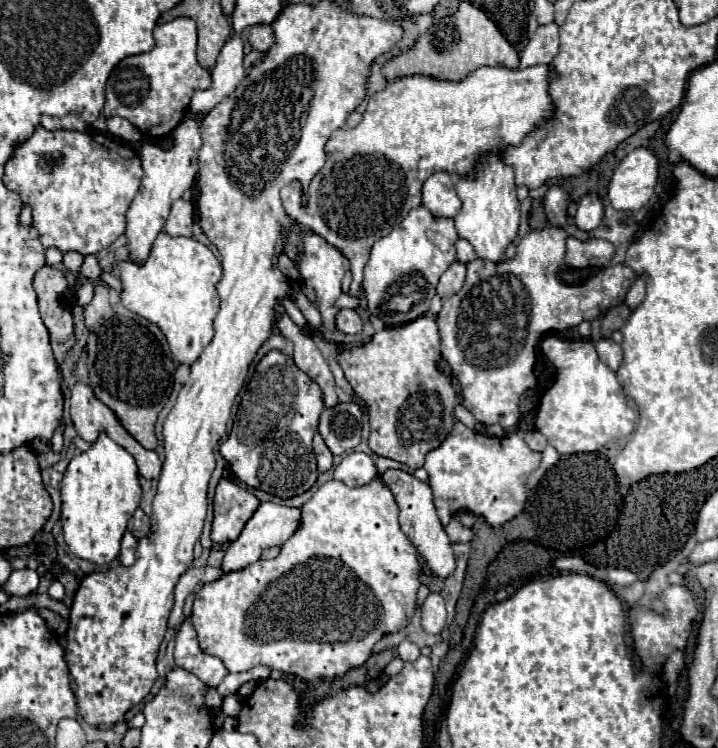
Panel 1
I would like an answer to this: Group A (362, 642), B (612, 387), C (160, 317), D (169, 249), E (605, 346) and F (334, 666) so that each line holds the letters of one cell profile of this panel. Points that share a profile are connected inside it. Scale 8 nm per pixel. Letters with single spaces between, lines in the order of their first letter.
A F
B
C D
E

